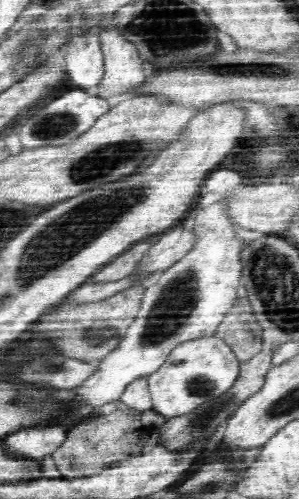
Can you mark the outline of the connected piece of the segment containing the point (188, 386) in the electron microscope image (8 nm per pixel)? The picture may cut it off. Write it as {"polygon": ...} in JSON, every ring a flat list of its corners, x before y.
{"polygon":[[202,336,176,347,149,379,149,392,153,411,164,418,173,418,191,412,210,398,225,394,239,376,241,363,234,350,222,338]]}

